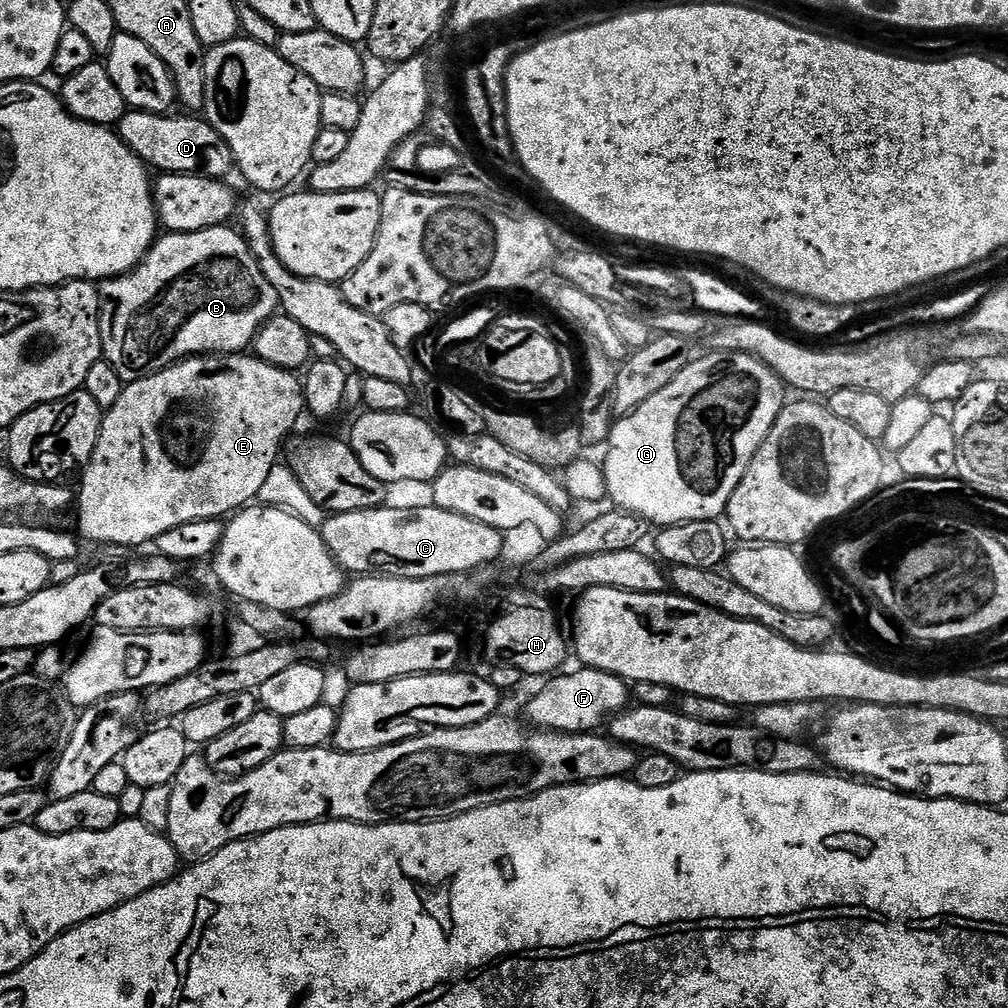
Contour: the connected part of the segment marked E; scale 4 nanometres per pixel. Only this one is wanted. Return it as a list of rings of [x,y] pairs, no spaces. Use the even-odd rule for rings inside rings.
[[[209,354],[194,356],[172,364],[158,374],[147,376],[141,380],[133,380],[125,387],[122,398],[114,402],[112,408],[104,412],[104,421],[100,427],[98,446],[90,458],[88,467],[82,473],[84,481],[78,488],[78,508],[80,504],[80,532],[85,541],[93,540],[96,544],[144,544],[155,542],[158,534],[166,534],[166,530],[174,530],[174,526],[182,526],[195,520],[215,520],[227,517],[257,499],[259,490],[272,467],[281,459],[280,447],[284,439],[292,432],[292,427],[305,415],[304,386],[296,372],[287,372],[284,368],[275,368],[262,362],[254,354]]]

